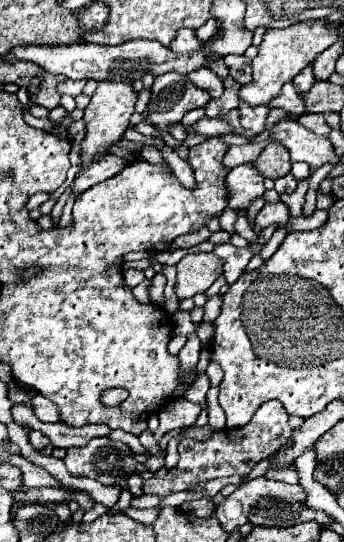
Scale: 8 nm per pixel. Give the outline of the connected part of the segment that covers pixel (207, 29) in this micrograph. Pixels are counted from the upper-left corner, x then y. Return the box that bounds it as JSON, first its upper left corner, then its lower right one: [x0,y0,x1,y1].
[195,18,217,42]

